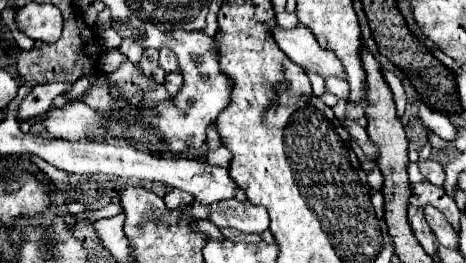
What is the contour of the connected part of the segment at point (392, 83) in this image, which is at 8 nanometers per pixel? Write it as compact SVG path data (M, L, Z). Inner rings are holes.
M383 70L383 78L385 78L385 82L389 84L389 88L393 92L393 98L395 98L395 104L397 104L397 116L401 116L405 112L405 90L403 90L403 84L389 70Z

